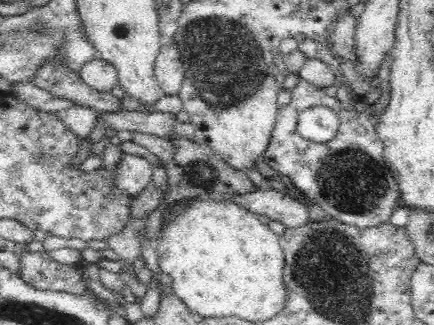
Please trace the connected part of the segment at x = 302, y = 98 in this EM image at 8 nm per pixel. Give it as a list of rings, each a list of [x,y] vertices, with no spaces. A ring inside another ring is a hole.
[[[299,79],[290,92],[290,103],[278,112],[267,149],[262,155],[266,165],[274,169],[278,175],[290,178],[292,184],[300,193],[306,194],[313,203],[320,205],[322,210],[328,215],[332,215],[332,218],[339,223],[368,229],[389,222],[394,208],[400,200],[400,187],[398,187],[398,183],[394,180],[389,167],[384,162],[382,140],[375,132],[376,121],[380,118],[381,113],[375,113],[371,109],[361,114],[353,110],[346,111],[335,97],[328,96],[322,88],[314,87],[304,79]],[[319,105],[336,112],[336,116],[338,116],[336,135],[327,143],[308,141],[297,132],[299,113]]]

